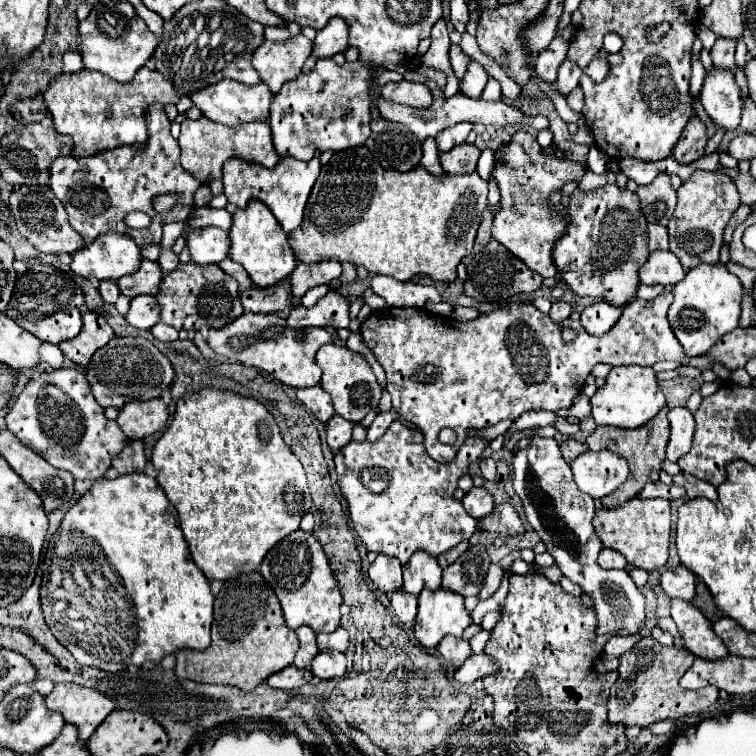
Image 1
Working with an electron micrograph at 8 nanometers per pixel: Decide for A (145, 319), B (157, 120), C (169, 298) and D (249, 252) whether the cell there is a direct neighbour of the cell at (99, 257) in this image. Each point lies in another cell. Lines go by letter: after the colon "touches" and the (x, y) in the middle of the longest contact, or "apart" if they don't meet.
A: apart
B: touches (117, 233)
C: apart
D: apart

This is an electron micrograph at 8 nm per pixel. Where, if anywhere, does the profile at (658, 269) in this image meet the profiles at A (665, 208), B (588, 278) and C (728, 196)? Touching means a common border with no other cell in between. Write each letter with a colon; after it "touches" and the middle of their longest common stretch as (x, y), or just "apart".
A: apart
B: touches (642, 265)
C: touches (678, 258)

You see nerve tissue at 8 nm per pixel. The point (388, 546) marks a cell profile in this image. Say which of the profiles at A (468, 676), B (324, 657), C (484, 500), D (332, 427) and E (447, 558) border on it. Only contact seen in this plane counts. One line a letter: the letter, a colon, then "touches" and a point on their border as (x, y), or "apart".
A: apart
B: apart
C: touches (466, 511)
D: touches (344, 445)
E: touches (452, 547)

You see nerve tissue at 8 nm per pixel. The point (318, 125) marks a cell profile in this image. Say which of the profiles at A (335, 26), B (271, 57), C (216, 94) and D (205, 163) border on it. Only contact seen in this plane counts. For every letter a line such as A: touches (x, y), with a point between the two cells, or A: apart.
A: touches (316, 61)
B: touches (287, 81)
C: touches (269, 107)
D: touches (272, 139)

